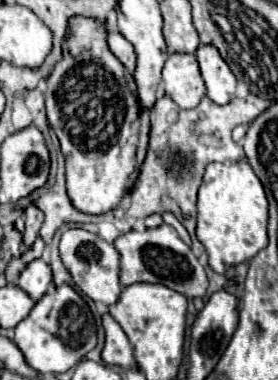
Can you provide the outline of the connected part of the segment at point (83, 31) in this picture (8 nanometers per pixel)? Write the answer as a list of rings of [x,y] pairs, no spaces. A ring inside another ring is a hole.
[[[74,16],[64,44],[64,58],[48,76],[46,112],[48,124],[60,140],[60,150],[66,158],[66,192],[68,200],[84,214],[104,214],[116,208],[122,200],[124,186],[136,164],[136,148],[140,140],[140,104],[134,76],[108,50],[106,26],[98,20]]]

